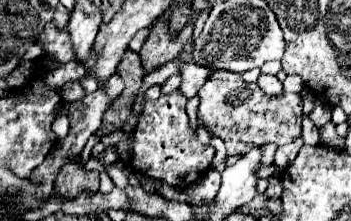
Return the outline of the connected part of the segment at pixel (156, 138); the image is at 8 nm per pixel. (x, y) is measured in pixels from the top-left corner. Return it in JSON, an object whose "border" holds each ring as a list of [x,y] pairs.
{"border":[[[181,91],[161,95],[155,101],[145,99],[143,111],[139,115],[139,123],[135,127],[135,133],[131,135],[133,153],[129,159],[129,167],[135,173],[143,173],[167,185],[187,187],[209,169],[209,163],[215,157],[215,149],[211,145],[203,145],[197,139],[195,131],[189,125],[185,105],[187,105],[187,97]]]}

